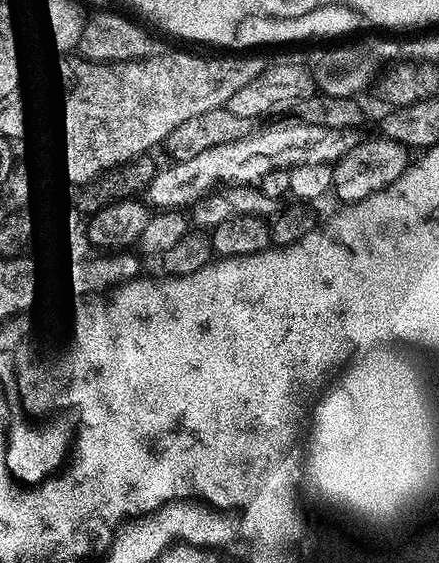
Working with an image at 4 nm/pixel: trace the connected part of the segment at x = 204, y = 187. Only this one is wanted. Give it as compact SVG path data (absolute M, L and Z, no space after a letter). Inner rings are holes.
M297 119L294 125L273 125L262 133L261 130L254 132L251 137L186 156L186 161L181 161L170 169L162 168L149 184L147 197L158 210L184 210L205 194L221 187L224 181L252 185L260 182L271 171L291 171L297 165L307 163L333 165L363 140L361 132L360 128L323 127L304 119Z

